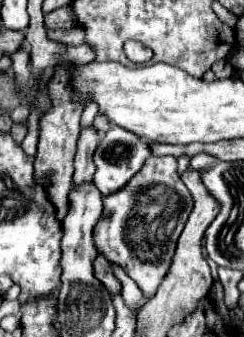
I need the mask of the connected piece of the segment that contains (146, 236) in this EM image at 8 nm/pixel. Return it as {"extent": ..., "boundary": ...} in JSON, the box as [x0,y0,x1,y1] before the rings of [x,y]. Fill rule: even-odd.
{"extent":[92,155,194,299],"boundary":[[[172,155],[148,157],[142,169],[134,175],[134,179],[130,179],[130,183],[122,191],[118,191],[118,195],[104,197],[102,201],[104,201],[104,213],[92,233],[98,251],[108,261],[118,263],[128,273],[128,277],[132,277],[138,283],[138,287],[148,299],[154,297],[156,289],[160,287],[162,279],[170,269],[176,241],[194,207],[194,199],[186,189],[186,185],[180,181],[180,175],[176,171],[176,157]],[[158,187],[174,189],[176,193],[176,205],[172,205],[174,211],[166,209],[166,201],[160,203],[160,199],[154,199]]]}

